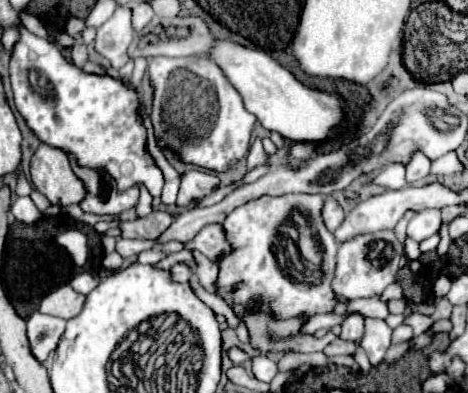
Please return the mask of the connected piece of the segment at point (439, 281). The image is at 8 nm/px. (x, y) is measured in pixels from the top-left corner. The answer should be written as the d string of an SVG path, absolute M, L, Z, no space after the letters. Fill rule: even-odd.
M440 275L432 285L432 292L435 296L445 296L452 285L451 279L448 276Z

